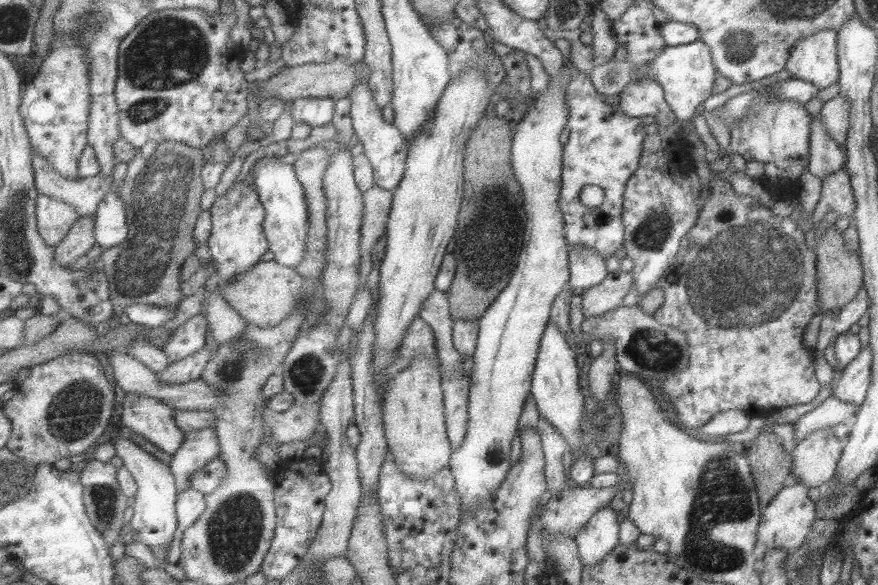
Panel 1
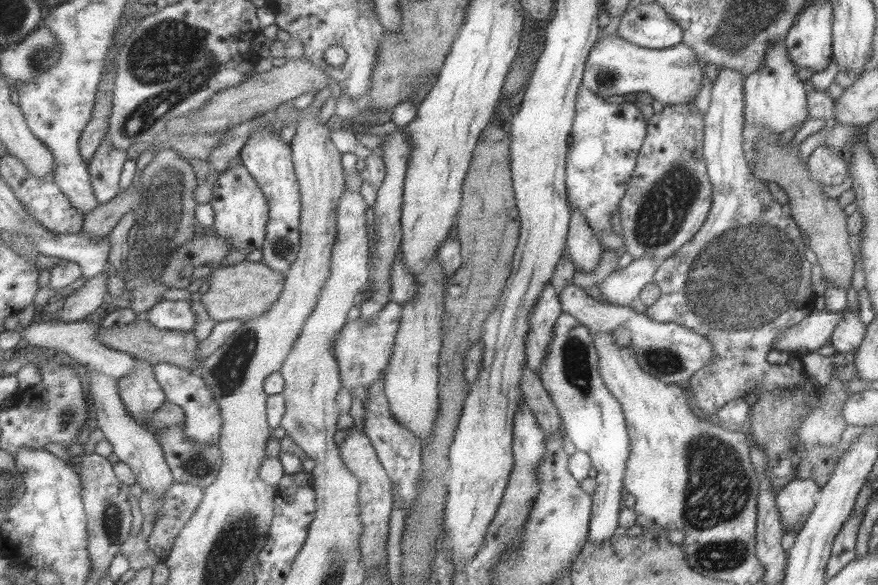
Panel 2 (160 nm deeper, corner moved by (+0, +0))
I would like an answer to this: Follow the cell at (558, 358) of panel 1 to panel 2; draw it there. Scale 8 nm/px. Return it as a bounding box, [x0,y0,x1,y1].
[526,282,563,376]

